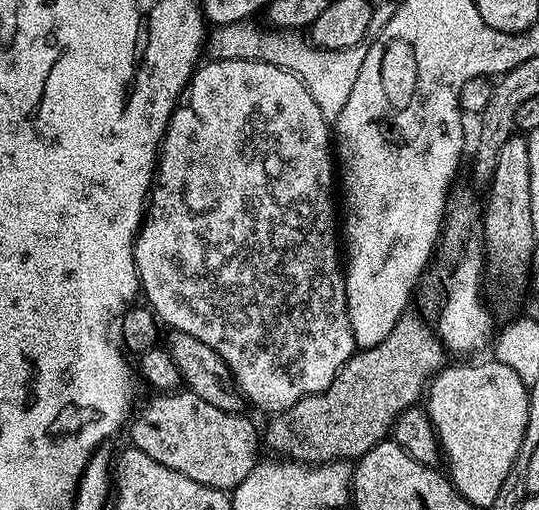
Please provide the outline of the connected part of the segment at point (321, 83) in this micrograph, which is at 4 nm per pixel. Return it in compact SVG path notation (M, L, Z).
M255 20L215 26L205 39L206 57L212 62L253 60L285 68L302 80L309 96L317 100L317 108L321 108L323 115L328 120L334 120L341 112L341 108L345 108L345 100L349 100L349 92L353 92L353 84L356 83L357 75L361 72L361 64L365 64L367 46L360 44L340 50L323 50L304 37L298 29L263 26L258 26Z

